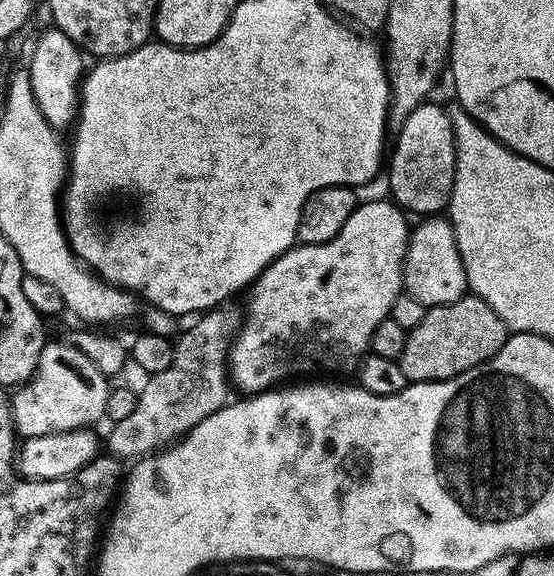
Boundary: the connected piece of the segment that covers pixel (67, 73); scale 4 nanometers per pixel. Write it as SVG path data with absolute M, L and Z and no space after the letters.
M48 27L48 30L36 41L32 49L32 58L26 65L30 75L30 87L34 87L34 99L42 107L42 115L51 123L53 129L64 131L77 120L82 100L82 82L86 76L85 54L79 45L75 45L62 30Z

